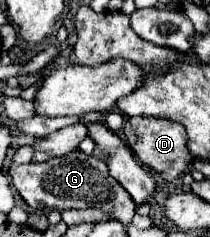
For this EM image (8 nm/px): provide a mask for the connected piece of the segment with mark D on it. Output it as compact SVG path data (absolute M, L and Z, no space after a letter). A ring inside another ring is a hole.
M126 118L124 120L124 136L128 140L128 146L140 160L144 168L148 168L152 174L162 176L164 182L172 182L180 174L184 174L192 162L192 154L186 148L186 130L182 124L166 120L166 118Z

